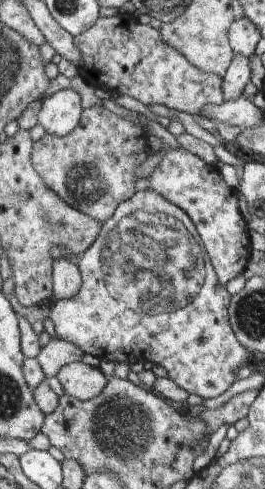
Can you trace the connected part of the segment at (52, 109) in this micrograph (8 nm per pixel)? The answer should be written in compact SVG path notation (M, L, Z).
M75 89L59 90L42 100L38 123L47 134L63 137L77 127L83 110L81 96Z

